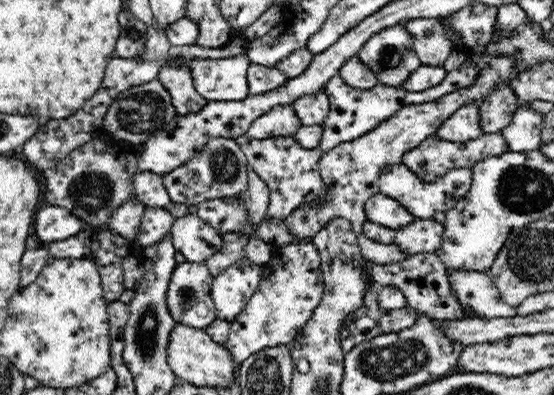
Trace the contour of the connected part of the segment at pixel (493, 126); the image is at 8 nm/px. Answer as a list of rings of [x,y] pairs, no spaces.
[[[510,84],[500,85],[489,92],[488,98],[480,102],[479,120],[484,134],[501,133],[512,121],[513,113],[517,110],[518,99]]]

